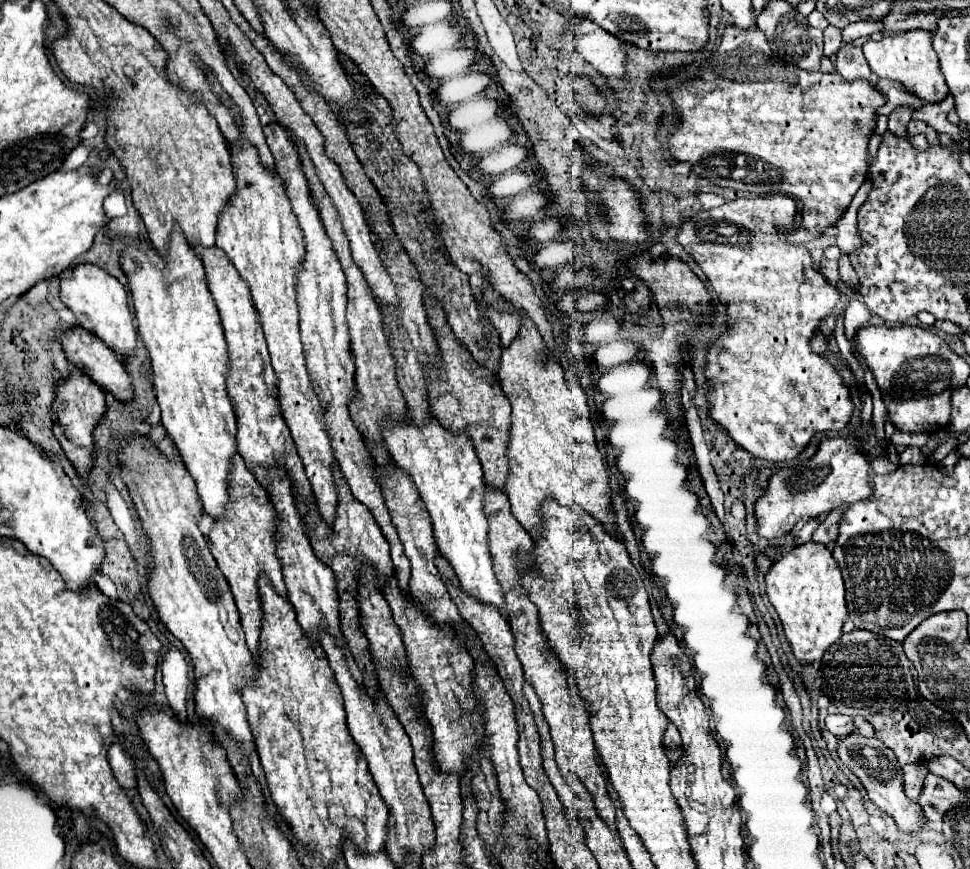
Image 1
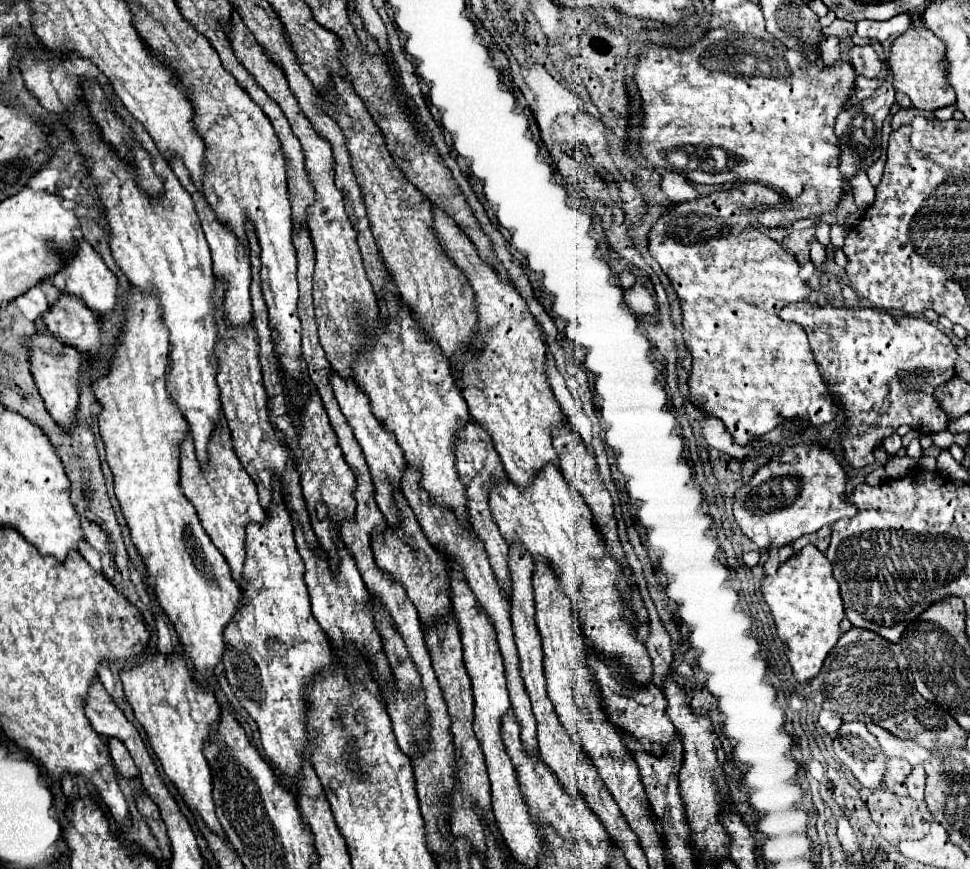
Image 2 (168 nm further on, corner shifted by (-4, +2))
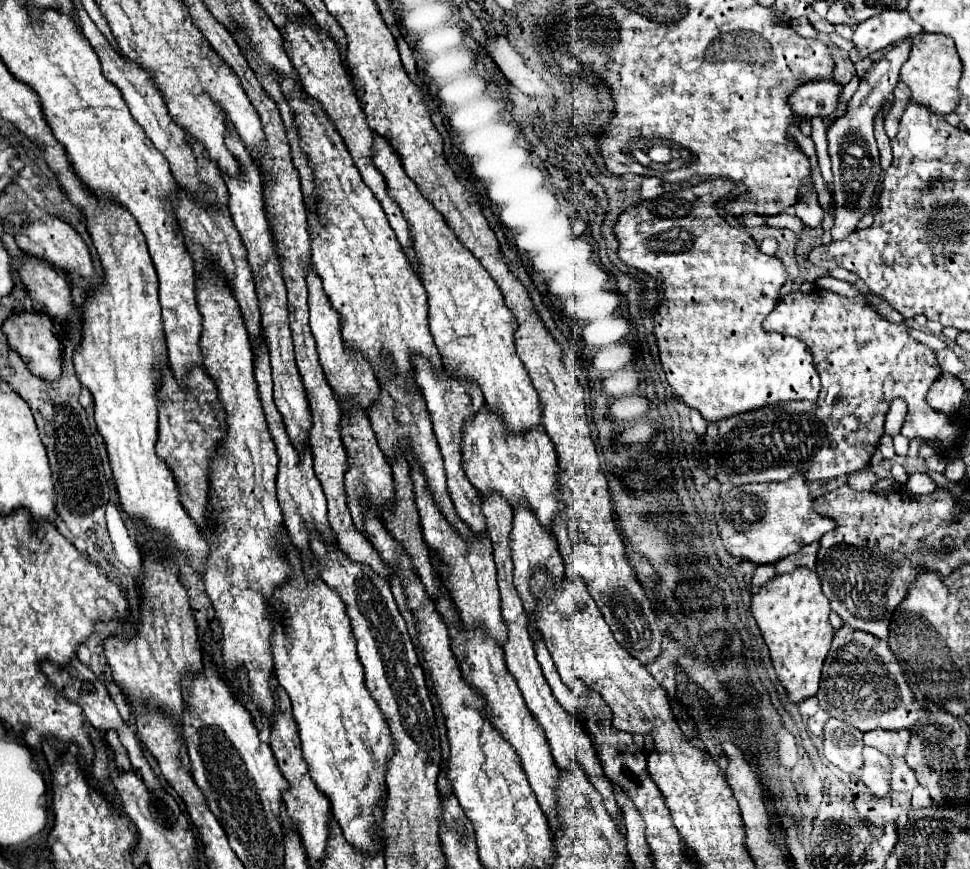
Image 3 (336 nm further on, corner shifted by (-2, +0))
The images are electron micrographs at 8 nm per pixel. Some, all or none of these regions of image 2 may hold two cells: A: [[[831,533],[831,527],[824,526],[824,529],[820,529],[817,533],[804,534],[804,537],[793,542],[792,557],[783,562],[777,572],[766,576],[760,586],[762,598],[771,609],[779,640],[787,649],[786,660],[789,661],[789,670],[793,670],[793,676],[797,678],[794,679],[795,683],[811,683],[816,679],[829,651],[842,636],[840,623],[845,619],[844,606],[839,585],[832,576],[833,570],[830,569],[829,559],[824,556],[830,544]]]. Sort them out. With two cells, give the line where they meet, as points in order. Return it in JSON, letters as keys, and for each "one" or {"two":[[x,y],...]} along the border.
{"A":{"two":[[823,553],[814,545],[808,544],[799,553],[792,556]]}}

